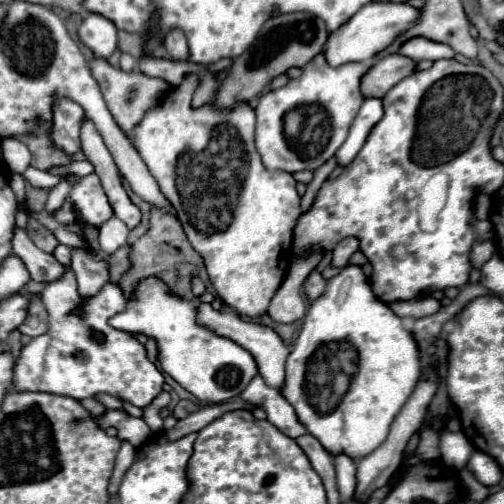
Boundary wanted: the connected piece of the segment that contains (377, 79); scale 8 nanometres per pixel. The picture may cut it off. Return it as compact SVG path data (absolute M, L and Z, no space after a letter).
M389 54L371 66L371 74L363 78L363 96L367 94L387 94L397 82L415 72L415 60L403 54Z

